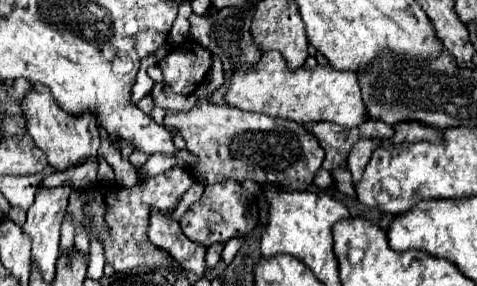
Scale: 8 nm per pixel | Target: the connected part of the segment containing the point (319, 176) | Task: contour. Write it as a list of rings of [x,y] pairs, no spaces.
[[[320,168],[314,176],[313,184],[320,190],[328,189],[333,182],[332,175],[329,171]]]

